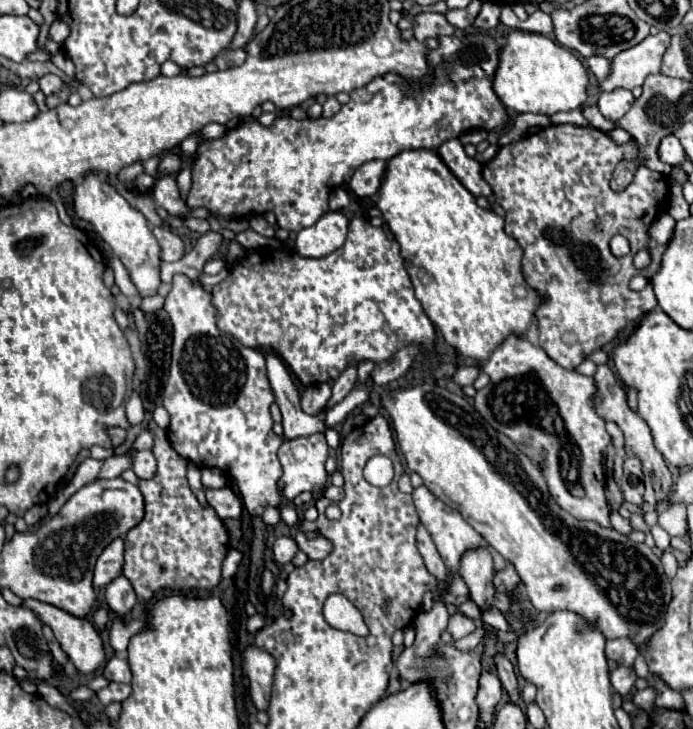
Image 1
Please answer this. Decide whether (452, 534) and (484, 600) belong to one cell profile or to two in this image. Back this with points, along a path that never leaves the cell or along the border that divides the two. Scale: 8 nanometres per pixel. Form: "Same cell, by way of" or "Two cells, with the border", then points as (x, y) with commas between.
Two cells, with the border (469, 598), (469, 587), (460, 577), (458, 571), (460, 559), (468, 549), (488, 546)

